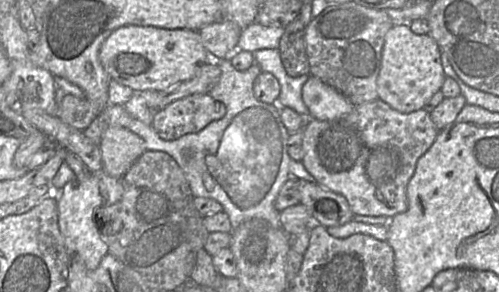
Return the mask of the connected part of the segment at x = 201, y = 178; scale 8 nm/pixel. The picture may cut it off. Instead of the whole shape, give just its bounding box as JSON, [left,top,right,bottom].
[83,58,291,229]

